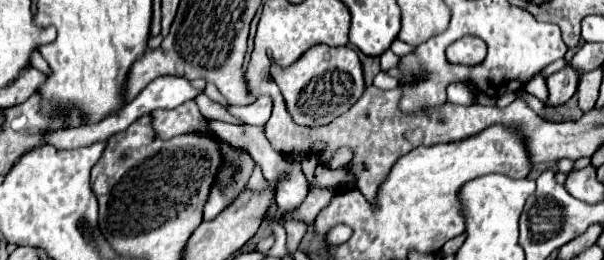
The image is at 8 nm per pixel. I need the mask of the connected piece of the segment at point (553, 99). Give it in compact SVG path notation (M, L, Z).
M566 65L564 69L556 71L554 75L550 75L546 79L548 83L548 107L558 107L562 103L566 103L578 89L578 81L580 81L580 73L576 69L572 69L570 65Z

